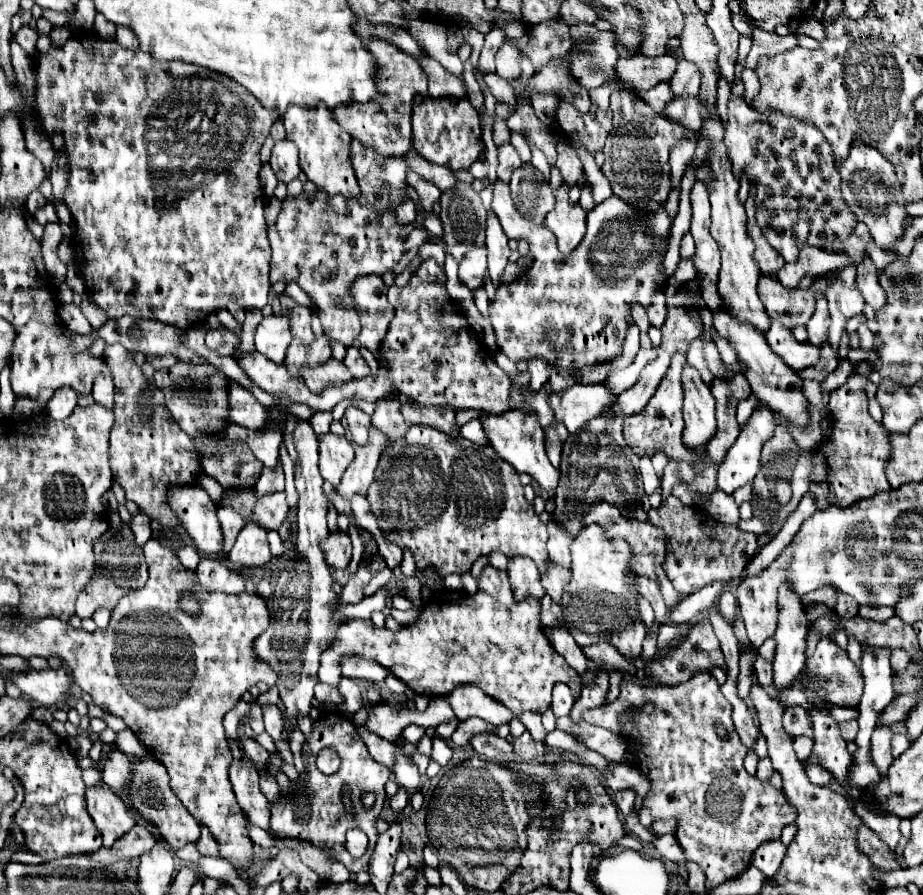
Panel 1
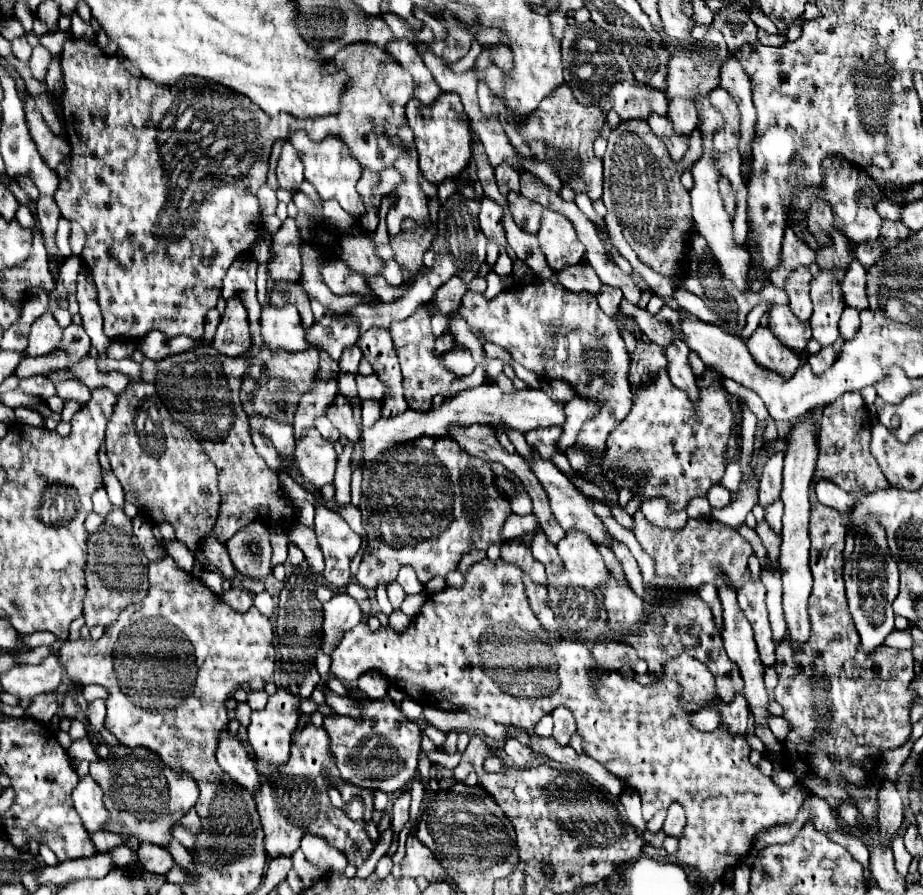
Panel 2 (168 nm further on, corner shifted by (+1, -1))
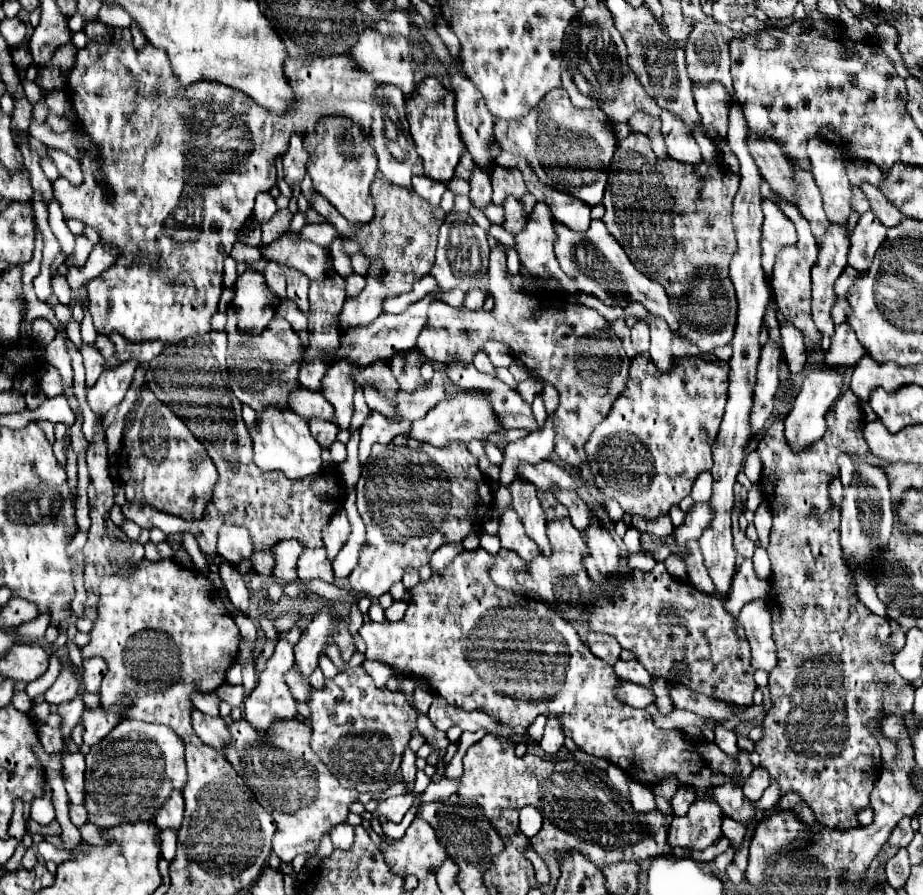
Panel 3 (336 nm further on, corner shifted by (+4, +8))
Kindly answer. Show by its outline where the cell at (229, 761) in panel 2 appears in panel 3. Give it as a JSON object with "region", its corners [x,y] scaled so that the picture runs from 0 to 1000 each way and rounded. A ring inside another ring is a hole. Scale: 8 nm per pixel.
{"region":[[[215,792],[208,794],[208,812],[212,817],[212,821],[223,830],[228,832],[230,837],[234,839],[243,839],[249,828],[251,828],[251,821],[245,812],[245,806],[236,799],[236,801],[228,801]]]}

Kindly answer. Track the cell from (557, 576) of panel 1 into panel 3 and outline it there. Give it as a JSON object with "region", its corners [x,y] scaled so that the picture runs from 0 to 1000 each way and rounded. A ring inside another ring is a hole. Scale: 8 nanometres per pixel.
{"region":[[[559,535],[555,542],[555,566],[563,575],[563,582],[572,596],[572,600],[585,611],[589,620],[598,618],[596,604],[592,600],[592,575],[585,566],[585,560],[581,555],[581,544],[576,540],[568,540]]]}

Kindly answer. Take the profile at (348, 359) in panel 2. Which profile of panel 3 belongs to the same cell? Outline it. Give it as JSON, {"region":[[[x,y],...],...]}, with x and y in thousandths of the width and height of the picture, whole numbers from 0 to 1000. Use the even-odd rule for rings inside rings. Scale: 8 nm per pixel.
{"region":[[[366,401],[364,406],[358,408],[351,426],[349,426],[349,439],[351,444],[360,450],[364,459],[364,475],[368,479],[379,477],[379,466],[381,466],[381,439],[384,439],[384,428],[381,428],[381,415],[384,406],[377,401]]]}

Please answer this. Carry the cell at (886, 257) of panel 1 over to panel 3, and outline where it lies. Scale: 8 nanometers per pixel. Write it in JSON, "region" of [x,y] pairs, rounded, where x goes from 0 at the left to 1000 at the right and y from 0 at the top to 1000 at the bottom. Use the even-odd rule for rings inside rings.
{"region":[[[934,240],[925,260],[923,260],[923,276],[919,283],[919,294],[930,303],[936,303],[945,296],[949,278],[960,267],[960,254],[945,240]]]}

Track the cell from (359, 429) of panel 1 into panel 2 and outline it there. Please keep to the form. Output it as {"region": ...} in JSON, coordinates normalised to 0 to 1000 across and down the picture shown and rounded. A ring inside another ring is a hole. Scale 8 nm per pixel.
{"region":[[[365,442],[365,445],[361,447],[361,451],[354,456],[354,463],[352,463],[352,465],[359,469],[359,474],[361,474],[369,485],[376,487],[378,494],[387,494],[387,492],[389,492],[389,487],[387,487],[387,476],[385,476],[385,472],[382,472],[382,463],[380,463],[380,454],[378,454],[378,449],[376,449],[372,442]]]}

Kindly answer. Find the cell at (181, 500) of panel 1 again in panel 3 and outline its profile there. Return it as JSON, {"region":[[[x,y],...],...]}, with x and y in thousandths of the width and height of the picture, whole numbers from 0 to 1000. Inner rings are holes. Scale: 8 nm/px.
{"region":[[[241,627],[238,629],[238,645],[241,645],[241,651],[243,651],[243,656],[247,660],[247,667],[254,674],[254,678],[262,685],[269,685],[271,660],[267,656],[267,649],[264,649],[262,640],[254,631],[249,631],[247,627]]]}

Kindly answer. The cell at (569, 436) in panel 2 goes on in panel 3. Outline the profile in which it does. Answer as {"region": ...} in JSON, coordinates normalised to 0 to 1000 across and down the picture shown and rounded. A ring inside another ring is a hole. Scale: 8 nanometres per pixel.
{"region":[[[594,464],[587,479],[574,484],[568,491],[550,495],[546,502],[546,517],[542,520],[542,540],[550,542],[555,535],[559,535],[559,522],[563,515],[585,517],[596,513],[600,506],[600,479],[600,464]]]}

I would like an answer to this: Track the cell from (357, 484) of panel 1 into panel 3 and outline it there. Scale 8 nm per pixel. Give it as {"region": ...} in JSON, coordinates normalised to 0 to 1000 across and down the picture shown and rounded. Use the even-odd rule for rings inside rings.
{"region":[[[494,437],[490,444],[477,448],[472,455],[468,455],[462,461],[462,466],[449,470],[446,479],[440,486],[446,491],[453,491],[453,493],[464,493],[470,499],[481,499],[481,497],[488,497],[492,493],[501,493],[501,495],[507,495],[511,491],[524,493],[531,484],[540,482],[542,477],[544,477],[542,466],[533,457],[531,444],[527,439]]]}

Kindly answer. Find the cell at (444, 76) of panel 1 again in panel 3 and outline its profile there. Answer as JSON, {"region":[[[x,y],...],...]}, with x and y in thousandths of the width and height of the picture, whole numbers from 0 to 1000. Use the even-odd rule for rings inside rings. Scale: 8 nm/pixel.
{"region":[[[397,32],[390,41],[388,48],[381,53],[379,61],[388,70],[388,75],[401,79],[410,93],[425,93],[436,99],[438,106],[446,106],[451,102],[451,91],[449,91],[449,68],[444,64],[444,46],[438,41],[416,41],[410,32]]]}

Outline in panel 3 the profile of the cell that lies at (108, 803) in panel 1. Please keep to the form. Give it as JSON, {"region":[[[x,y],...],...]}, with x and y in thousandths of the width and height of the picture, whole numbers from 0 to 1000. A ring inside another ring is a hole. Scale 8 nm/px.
{"region":[[[72,841],[69,844],[69,870],[76,897],[91,899],[91,844],[89,841]]]}

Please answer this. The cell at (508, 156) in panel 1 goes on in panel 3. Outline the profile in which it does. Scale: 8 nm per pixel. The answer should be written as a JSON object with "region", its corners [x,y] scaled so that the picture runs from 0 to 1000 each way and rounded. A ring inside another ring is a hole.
{"region":[[[537,184],[533,191],[533,211],[535,211],[533,227],[537,227],[537,229],[544,229],[544,225],[553,218],[559,222],[568,220],[570,207],[568,207],[563,189]]]}

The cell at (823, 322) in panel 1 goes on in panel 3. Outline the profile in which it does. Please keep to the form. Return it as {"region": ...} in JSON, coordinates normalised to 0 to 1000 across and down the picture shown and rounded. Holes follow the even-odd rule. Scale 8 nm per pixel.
{"region":[[[899,251],[893,272],[886,274],[886,289],[880,298],[880,356],[891,374],[904,374],[901,343],[906,339],[904,314],[917,298],[921,278],[919,256]]]}

